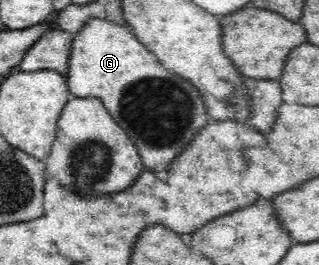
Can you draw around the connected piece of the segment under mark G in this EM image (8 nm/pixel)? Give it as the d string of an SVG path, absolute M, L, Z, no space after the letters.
M88 19L74 34L68 76L68 91L75 97L99 99L118 122L118 126L134 140L146 168L150 171L166 171L170 162L182 152L182 148L197 136L209 121L207 109L200 92L182 76L167 70L153 52L144 48L126 25L114 24L104 19Z

